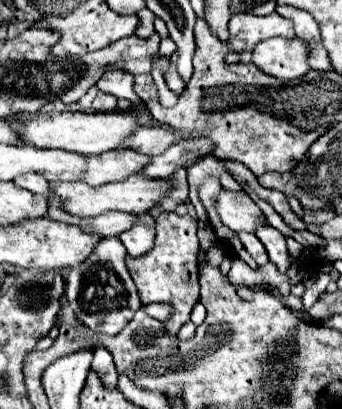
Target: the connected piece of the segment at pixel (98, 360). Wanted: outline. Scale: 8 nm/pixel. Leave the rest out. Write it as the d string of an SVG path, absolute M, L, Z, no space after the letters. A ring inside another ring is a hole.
M97 346L95 348L95 356L93 356L93 364L91 370L99 376L99 380L103 382L103 386L107 386L109 390L113 390L117 386L117 372L115 372L115 364L111 360L111 354Z

